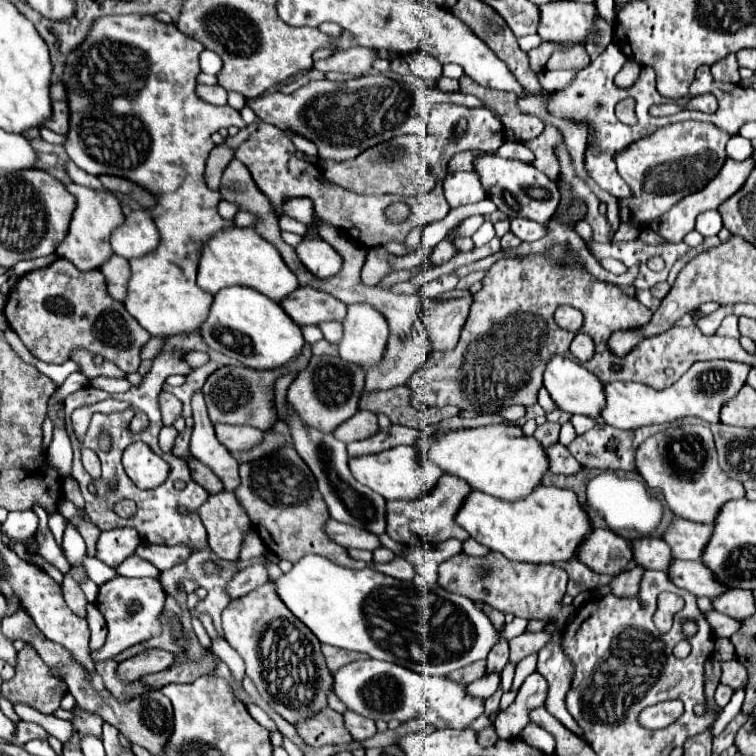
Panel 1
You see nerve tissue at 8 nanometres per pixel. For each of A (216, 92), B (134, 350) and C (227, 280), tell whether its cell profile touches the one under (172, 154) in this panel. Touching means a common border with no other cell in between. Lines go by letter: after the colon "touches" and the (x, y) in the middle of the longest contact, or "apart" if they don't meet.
A: touches (205, 101)
B: touches (136, 320)
C: touches (200, 258)

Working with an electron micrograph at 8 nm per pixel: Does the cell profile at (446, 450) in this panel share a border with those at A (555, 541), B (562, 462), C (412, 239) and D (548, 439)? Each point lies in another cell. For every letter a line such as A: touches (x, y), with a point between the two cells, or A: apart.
A: touches (505, 499)
B: touches (548, 460)
C: apart
D: touches (539, 442)

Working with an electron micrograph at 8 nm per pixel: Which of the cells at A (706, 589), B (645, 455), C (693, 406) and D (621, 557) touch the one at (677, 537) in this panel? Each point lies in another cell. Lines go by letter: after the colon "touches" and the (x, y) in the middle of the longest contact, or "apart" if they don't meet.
A: touches (688, 559)
B: touches (694, 521)
C: apart
D: apart

